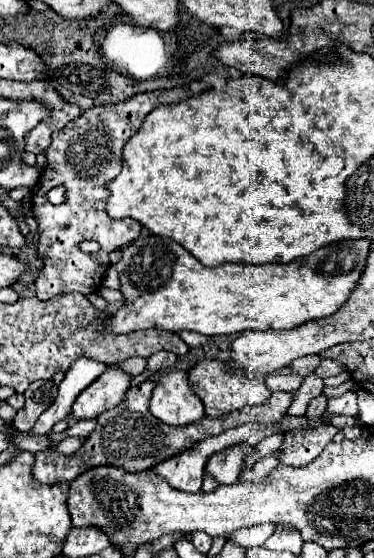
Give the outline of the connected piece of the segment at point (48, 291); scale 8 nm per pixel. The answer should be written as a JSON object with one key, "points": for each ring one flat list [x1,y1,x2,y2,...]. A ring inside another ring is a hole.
{"points":[[192,82,186,88,176,90,154,90,136,94,124,102,114,106,96,106,86,110,80,118,72,120,60,132,52,134,52,144,44,152,48,158,48,166,40,178,40,190,32,198,32,210,38,216,38,258,42,260,42,268,36,276,36,296,40,300,50,300,54,296,64,296,68,292,90,294,100,290,102,276,108,268,108,254,130,244,140,236,142,226,132,220,113,220,106,214,106,198,108,188,106,182,116,178,122,170,122,148,142,126,144,118,160,104,158,100,168,100,170,104,178,104,182,100,192,98,194,94,206,90,204,84],[52,186,66,188,66,200,60,206,52,206,46,198],[82,240,96,240,100,244,98,254,82,254,78,244]]}

